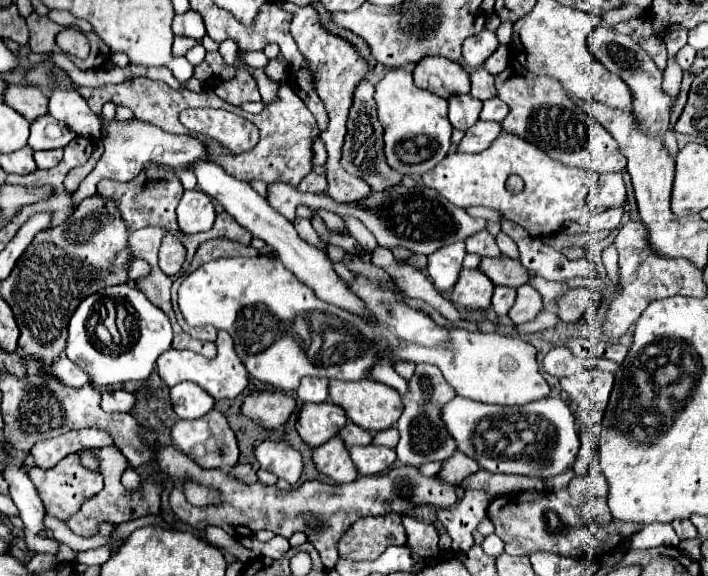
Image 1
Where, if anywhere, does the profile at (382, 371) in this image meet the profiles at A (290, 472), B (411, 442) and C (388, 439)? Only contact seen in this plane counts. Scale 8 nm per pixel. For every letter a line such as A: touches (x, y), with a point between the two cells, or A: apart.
A: apart
B: touches (407, 387)
C: apart

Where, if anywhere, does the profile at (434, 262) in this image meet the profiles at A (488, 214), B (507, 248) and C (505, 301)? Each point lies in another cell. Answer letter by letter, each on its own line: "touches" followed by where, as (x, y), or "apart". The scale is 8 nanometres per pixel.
A: apart
B: apart
C: apart

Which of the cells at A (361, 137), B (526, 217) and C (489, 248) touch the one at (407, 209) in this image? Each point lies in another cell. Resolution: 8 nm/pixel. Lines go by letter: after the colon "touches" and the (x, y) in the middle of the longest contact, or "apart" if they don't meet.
A: touches (385, 189)
B: touches (440, 194)
C: touches (473, 233)

